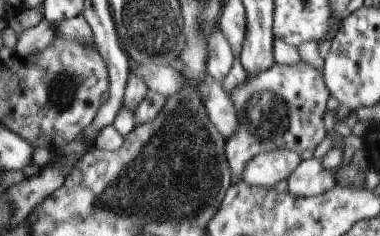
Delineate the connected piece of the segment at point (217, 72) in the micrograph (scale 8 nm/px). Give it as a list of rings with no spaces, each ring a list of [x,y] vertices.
[[[220,30],[209,38],[207,71],[208,75],[219,83],[231,73],[234,68],[236,57],[231,49],[230,41]]]

